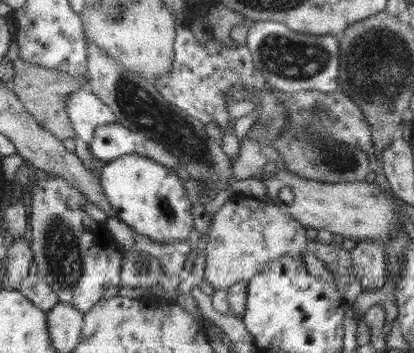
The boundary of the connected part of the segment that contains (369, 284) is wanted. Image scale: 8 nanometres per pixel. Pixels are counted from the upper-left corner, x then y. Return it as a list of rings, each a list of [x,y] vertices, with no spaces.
[[[359,240],[349,250],[352,277],[359,280],[361,290],[380,289],[387,281],[385,275],[384,245],[371,240]]]

